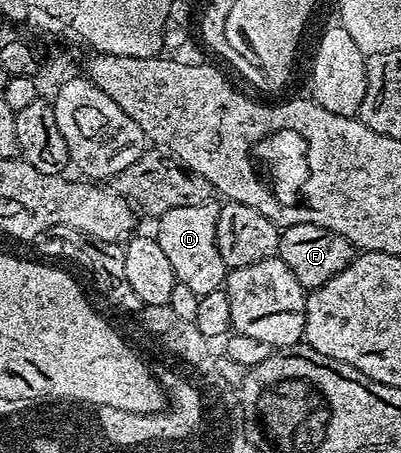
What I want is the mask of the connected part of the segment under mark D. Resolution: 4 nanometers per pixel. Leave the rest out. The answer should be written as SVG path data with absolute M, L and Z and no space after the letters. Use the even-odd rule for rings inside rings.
M211 199L196 203L196 207L172 207L172 211L157 218L156 236L160 247L172 263L172 271L179 285L196 291L198 297L208 295L226 284L228 272L224 259L220 259L220 247L216 247L216 219L220 208L219 202Z

